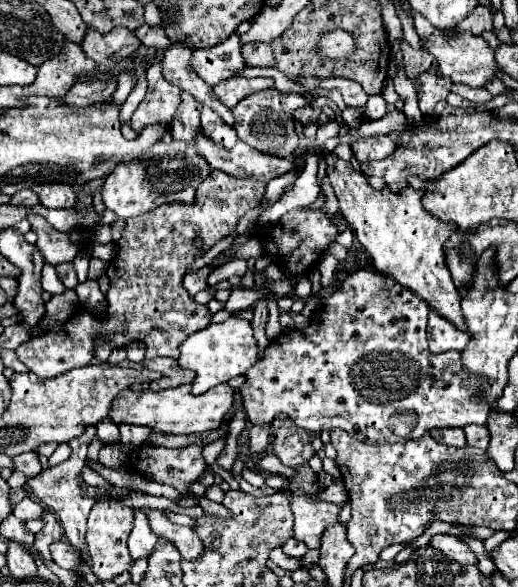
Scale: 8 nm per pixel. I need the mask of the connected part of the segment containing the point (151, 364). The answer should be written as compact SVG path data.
M154 358L154 360L144 360L144 366L150 370L162 372L162 378L158 382L152 382L152 390L162 390L162 388L174 388L178 384L190 384L194 374L192 370L182 370L178 368L174 358Z

